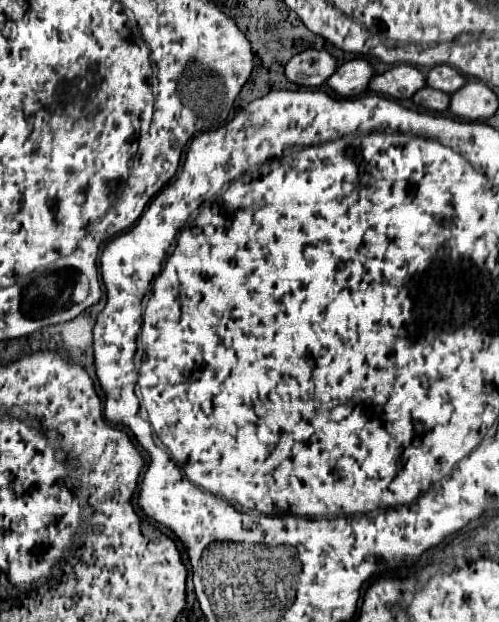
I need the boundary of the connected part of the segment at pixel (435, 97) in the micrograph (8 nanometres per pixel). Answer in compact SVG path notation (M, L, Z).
M432 87L420 89L412 99L418 107L428 109L430 113L444 113L450 107L450 95L444 91L436 91Z

